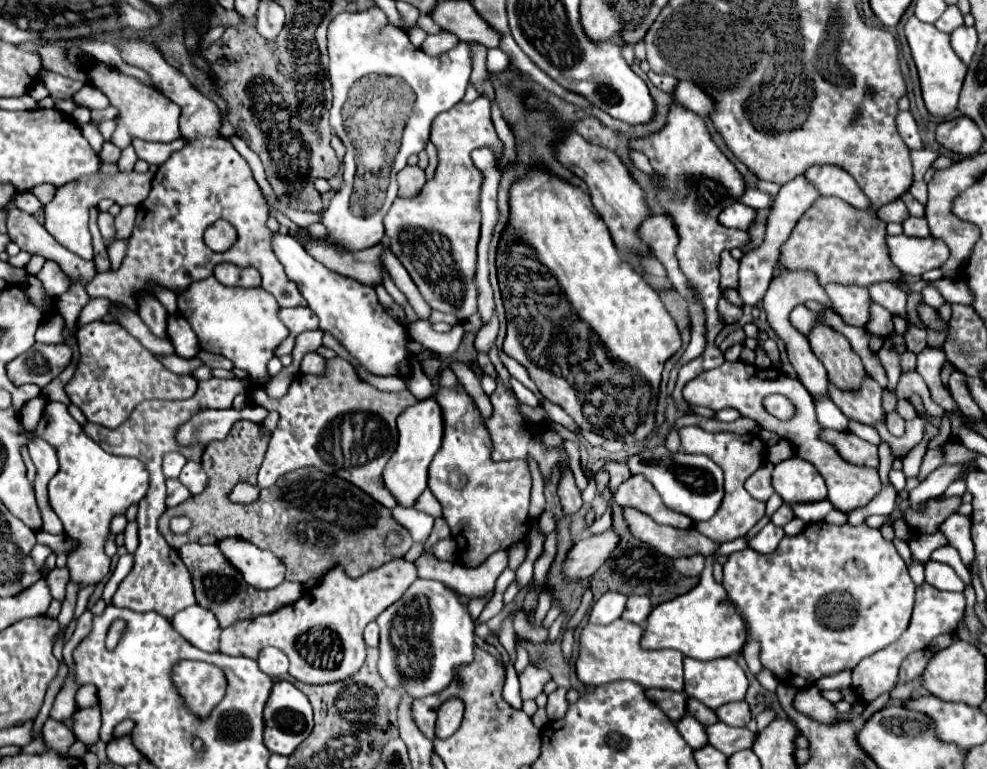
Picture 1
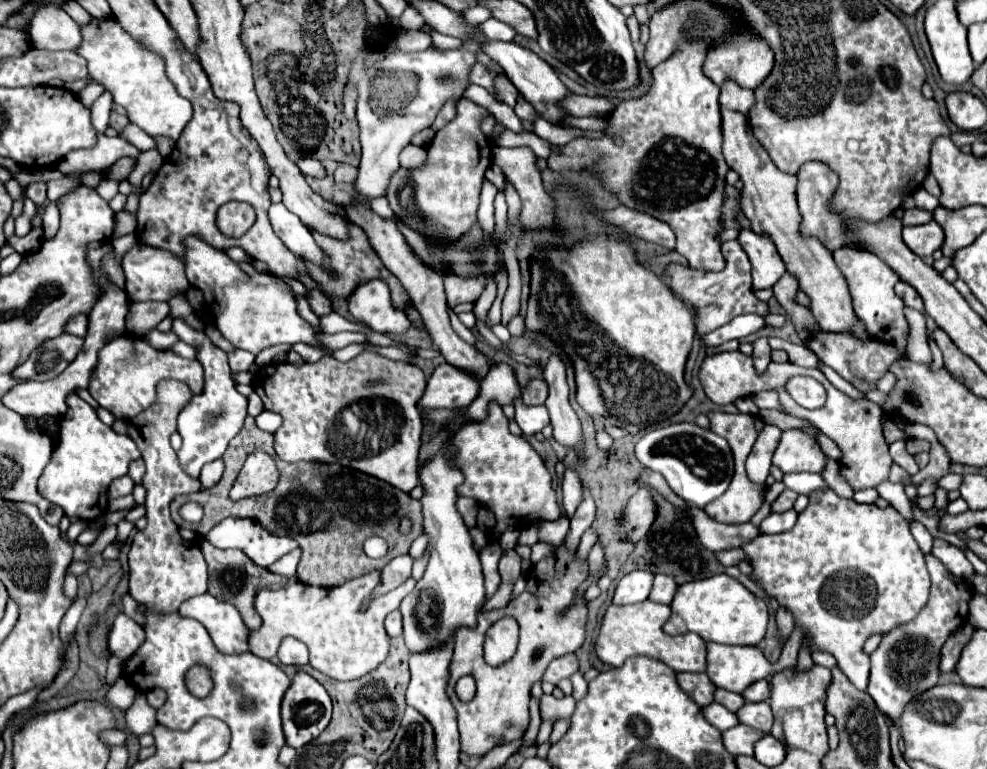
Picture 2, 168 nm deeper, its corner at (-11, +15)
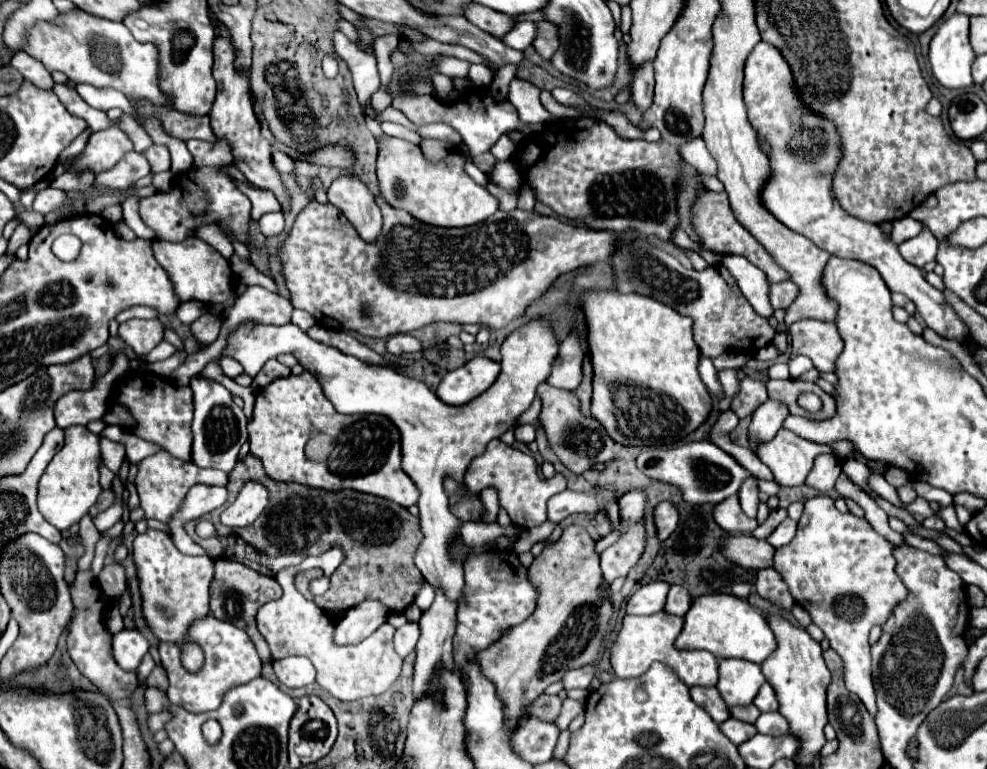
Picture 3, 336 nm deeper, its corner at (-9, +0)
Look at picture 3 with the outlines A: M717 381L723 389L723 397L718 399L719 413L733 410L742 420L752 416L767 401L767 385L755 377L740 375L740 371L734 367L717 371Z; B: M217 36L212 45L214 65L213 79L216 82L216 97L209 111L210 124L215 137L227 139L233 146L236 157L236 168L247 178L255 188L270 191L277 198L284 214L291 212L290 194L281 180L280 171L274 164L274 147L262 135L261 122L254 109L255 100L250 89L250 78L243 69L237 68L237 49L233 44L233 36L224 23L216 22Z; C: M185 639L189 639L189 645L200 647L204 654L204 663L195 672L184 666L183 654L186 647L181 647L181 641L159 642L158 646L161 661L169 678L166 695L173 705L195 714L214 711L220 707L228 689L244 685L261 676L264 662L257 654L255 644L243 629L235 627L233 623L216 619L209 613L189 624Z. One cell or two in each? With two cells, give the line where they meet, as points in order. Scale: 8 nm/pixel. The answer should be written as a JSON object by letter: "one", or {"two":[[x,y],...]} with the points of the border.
{"A":{"two":[[741,375],[739,378],[740,386],[737,394],[730,402],[730,409]]},"B":"one","C":"one"}

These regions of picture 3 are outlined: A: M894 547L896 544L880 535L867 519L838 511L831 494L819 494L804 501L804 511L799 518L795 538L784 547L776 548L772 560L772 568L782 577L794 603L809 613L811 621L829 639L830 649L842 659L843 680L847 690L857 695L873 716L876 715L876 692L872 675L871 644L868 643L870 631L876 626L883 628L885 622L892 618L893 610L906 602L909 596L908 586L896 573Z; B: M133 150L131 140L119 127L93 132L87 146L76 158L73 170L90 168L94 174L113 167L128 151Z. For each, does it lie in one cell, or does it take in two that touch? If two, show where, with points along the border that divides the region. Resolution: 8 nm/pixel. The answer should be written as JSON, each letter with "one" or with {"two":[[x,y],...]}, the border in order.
{"A":"one","B":"one"}

